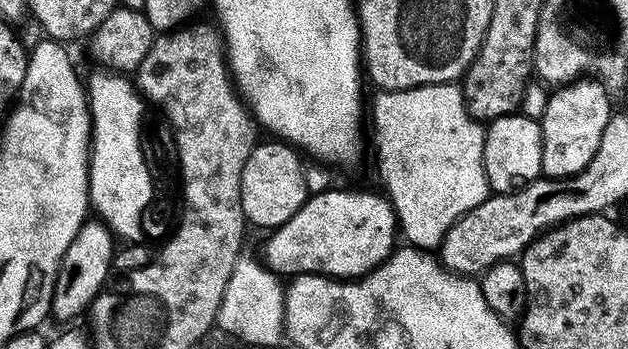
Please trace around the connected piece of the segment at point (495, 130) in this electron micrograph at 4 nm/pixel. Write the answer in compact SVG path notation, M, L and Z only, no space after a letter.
M523 112L506 114L490 119L486 127L483 163L487 173L487 185L496 194L507 194L510 190L522 190L543 174L541 144L543 127L538 121L526 118Z

